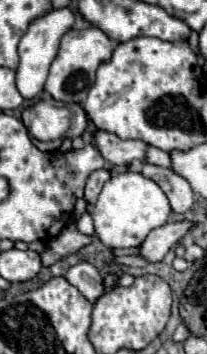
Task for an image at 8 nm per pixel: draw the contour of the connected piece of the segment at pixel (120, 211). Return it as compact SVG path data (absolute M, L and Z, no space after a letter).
M130 170L112 176L104 184L94 204L92 218L94 218L96 236L100 238L102 244L110 248L132 248L132 246L140 246L146 240L148 232L164 226L170 220L170 214L172 208L160 186L154 180L142 176L140 172Z

